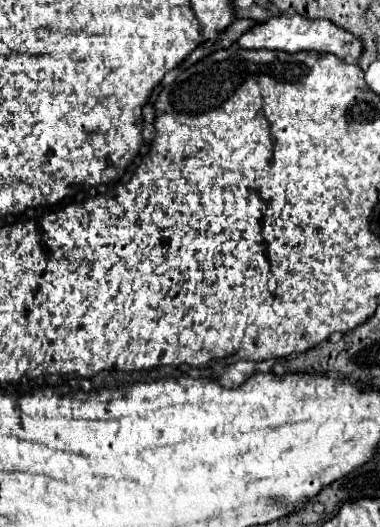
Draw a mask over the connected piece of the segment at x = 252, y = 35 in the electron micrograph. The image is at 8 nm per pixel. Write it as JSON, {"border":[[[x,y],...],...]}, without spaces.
{"border":[[[274,16],[266,22],[254,24],[250,30],[246,30],[238,40],[236,46],[240,46],[242,50],[282,50],[282,52],[330,52],[336,54],[342,60],[352,60],[356,62],[360,52],[362,52],[362,44],[356,36],[352,36],[350,32],[334,26],[330,20],[312,20],[312,18],[304,18],[304,16]]]}

